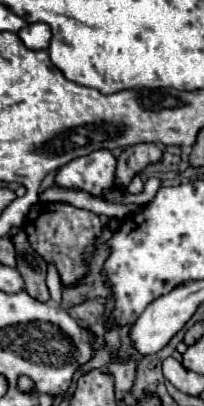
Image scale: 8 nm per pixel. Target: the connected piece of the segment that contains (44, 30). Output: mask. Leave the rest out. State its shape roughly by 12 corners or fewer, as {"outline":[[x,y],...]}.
{"outline":[[43,22],[21,28],[19,38],[31,50],[47,50],[51,28]]}

